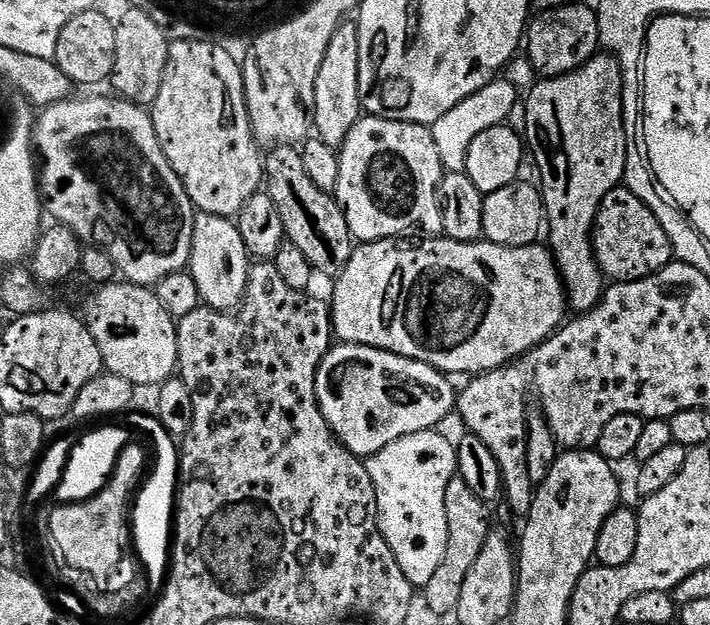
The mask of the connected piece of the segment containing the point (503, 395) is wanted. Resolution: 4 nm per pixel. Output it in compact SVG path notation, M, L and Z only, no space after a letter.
M497 369L469 381L470 386L457 393L455 411L463 424L475 435L465 438L465 444L457 449L457 469L464 466L464 456L472 452L488 451L500 470L504 496L514 513L525 517L535 500L535 487L528 486L526 472L526 428L524 424L531 414L531 387L517 378L509 369Z

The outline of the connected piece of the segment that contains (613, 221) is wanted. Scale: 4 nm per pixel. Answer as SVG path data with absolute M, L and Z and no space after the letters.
M625 186L612 188L606 194L600 211L592 221L590 239L601 273L607 279L609 276L612 282L629 284L635 280L644 280L673 259L662 226L651 210Z

